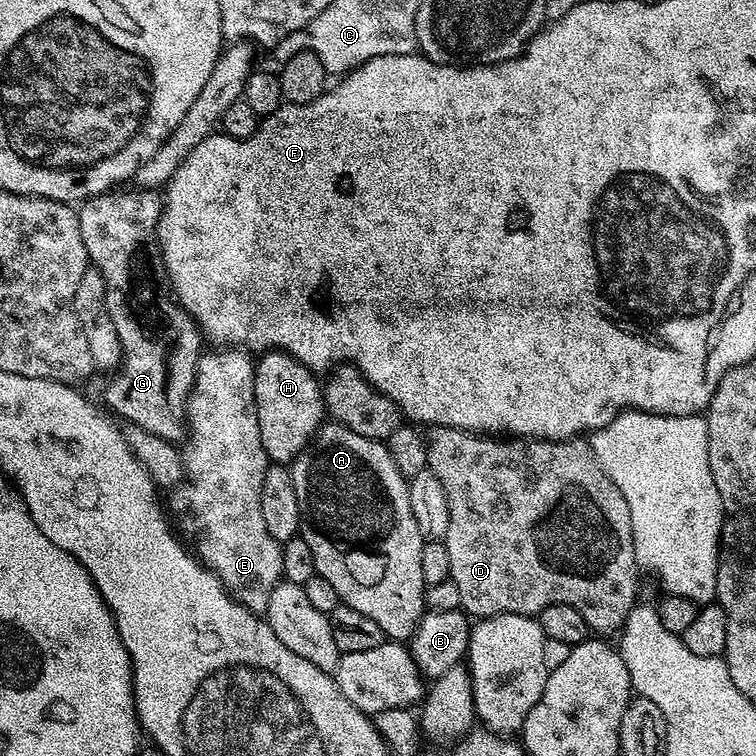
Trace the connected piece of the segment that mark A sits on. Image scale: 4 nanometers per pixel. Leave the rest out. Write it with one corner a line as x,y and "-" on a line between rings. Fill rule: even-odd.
325,422
320,425
320,429
316,431
315,436
308,443
308,447
296,455
290,467
294,478
294,490
298,490
298,506
300,507
299,535
304,537
306,546
310,546
310,551
314,553
316,575
326,578
326,582
330,582
330,586
334,586
334,594
338,594
342,604
350,606
354,610
362,610
362,614
366,614
366,618
374,618
374,622
378,622
378,626
382,626
385,637
389,641
411,641
412,635
416,632
416,627
420,625
420,620
424,617
426,611
424,603
426,585
422,578
422,546
426,541
424,535
418,530
418,522
414,522
414,514
410,510
409,477
402,475
398,470
398,466
394,466
394,458
390,458
387,443
383,440
362,438
362,434
354,434
354,430
350,430
346,426
335,422

